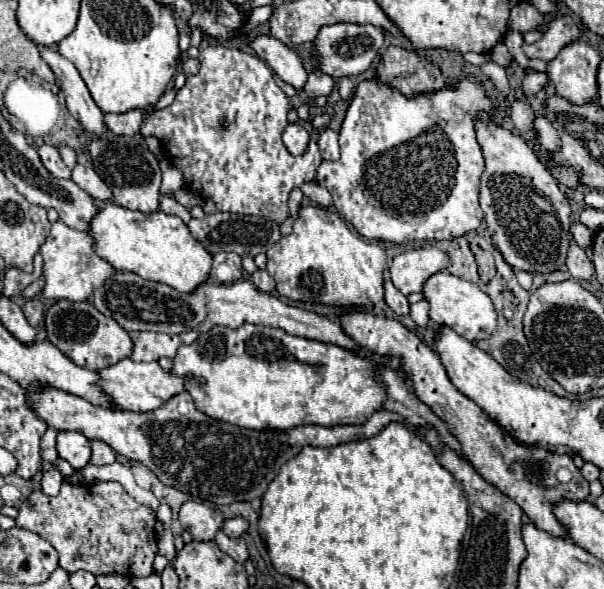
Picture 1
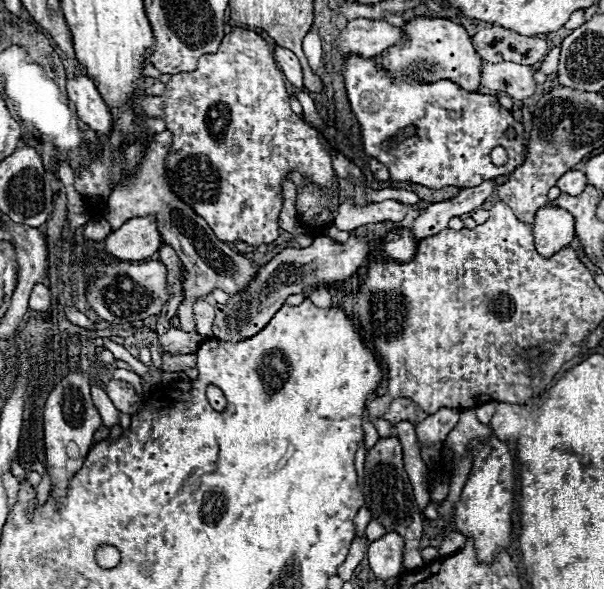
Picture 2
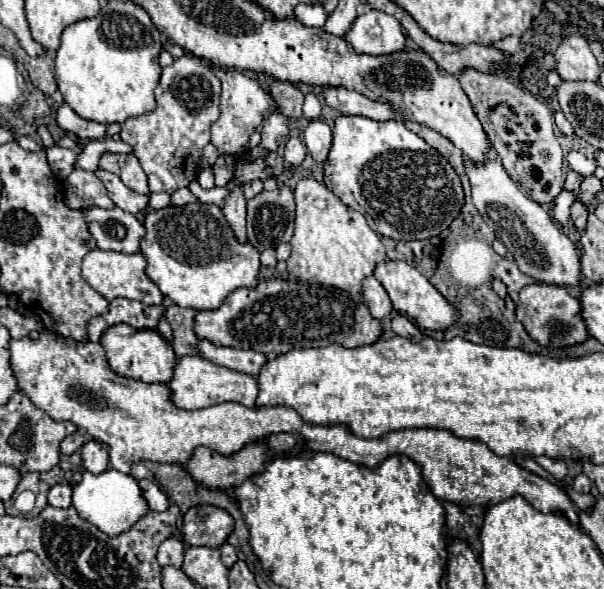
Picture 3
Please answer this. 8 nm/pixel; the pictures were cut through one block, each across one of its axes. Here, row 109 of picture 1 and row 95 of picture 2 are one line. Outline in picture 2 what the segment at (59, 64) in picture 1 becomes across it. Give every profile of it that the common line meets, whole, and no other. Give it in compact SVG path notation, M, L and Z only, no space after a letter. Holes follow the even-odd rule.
M76 74L68 78L66 92L68 92L68 98L76 104L78 118L86 122L94 132L108 134L112 130L112 114L88 76Z

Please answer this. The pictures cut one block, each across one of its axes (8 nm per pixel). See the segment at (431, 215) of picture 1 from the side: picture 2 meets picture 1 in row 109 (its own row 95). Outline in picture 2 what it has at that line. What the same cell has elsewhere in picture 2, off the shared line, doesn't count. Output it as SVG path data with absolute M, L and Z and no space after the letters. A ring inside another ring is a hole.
M350 56L344 62L344 80L350 98L352 112L360 124L366 154L378 158L388 170L392 180L414 182L426 188L474 188L484 180L494 180L498 176L510 176L516 166L524 162L526 156L526 132L524 126L512 118L508 110L498 104L496 96L466 92L450 80L438 80L434 84L418 84L414 80L394 82L386 70L376 70L380 64L374 58ZM502 146L508 152L506 166L494 166L490 162L490 152Z

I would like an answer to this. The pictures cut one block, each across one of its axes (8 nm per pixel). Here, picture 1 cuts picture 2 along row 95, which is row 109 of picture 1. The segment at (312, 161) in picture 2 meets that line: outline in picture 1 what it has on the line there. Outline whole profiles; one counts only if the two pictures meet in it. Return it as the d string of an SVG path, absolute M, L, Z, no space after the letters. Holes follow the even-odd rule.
M206 44L200 50L200 70L186 80L186 86L176 94L174 102L164 110L154 112L140 128L144 136L156 136L168 150L172 164L184 174L184 188L212 198L220 212L238 212L266 216L274 222L284 222L288 216L288 194L304 182L316 180L316 170L322 162L316 140L311 139L302 156L292 156L282 144L282 130L288 126L288 98L274 82L274 72L260 58L232 46Z

